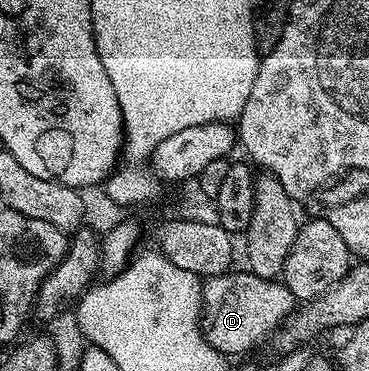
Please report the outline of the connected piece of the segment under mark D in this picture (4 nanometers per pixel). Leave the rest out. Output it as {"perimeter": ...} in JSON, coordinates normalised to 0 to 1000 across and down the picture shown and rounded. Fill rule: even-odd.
{"perimeter":[[[621,730],[550,760],[547,876],[564,922],[593,951],[672,951],[691,930],[734,911],[770,860],[805,830],[808,814],[756,755],[724,757],[669,730]]]}

